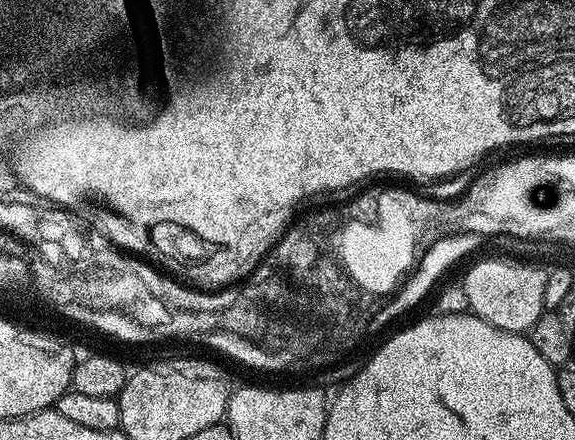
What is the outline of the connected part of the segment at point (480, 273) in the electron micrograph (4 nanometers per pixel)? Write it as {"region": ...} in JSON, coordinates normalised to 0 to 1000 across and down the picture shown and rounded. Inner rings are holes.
{"region":[[[837,589],[805,636],[805,655],[812,666],[814,705],[831,716],[840,730],[861,739],[877,752],[918,757],[937,730],[941,716],[950,714],[944,684],[944,655],[951,650],[950,609],[925,607],[920,598],[890,598],[885,589]]]}

